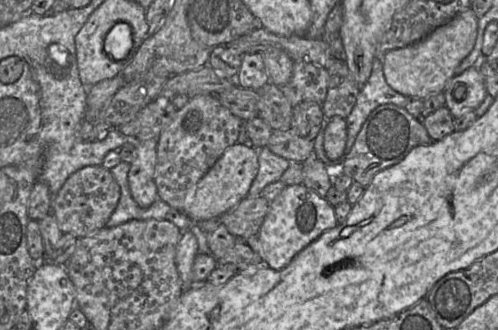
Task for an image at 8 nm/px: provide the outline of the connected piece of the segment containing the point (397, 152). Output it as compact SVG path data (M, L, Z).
M383 104L374 109L364 122L351 150L342 161L342 172L365 189L376 173L399 163L415 146L432 142L435 141L421 120L413 117L405 108Z

